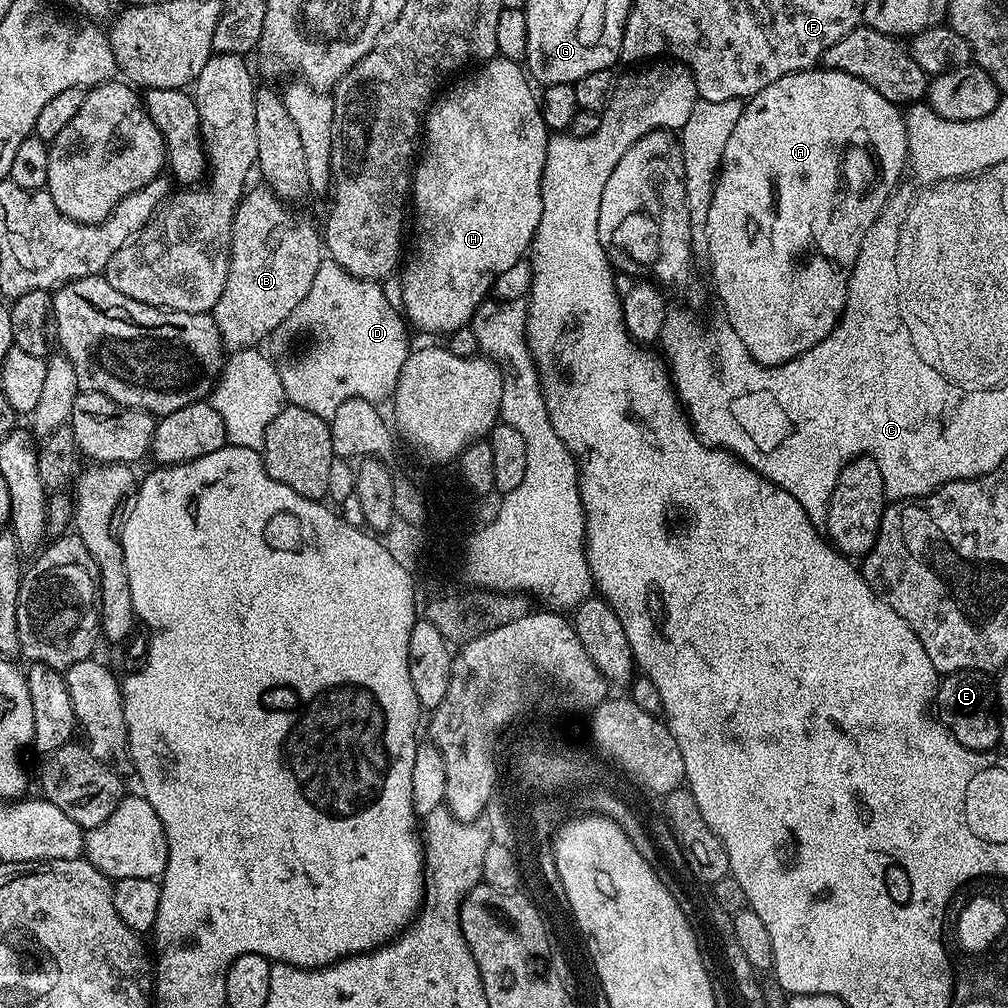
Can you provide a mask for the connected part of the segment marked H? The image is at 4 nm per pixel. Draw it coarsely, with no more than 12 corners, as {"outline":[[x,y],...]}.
{"outline":[[502,55],[429,107],[398,276],[469,327],[529,255],[550,133]]}

